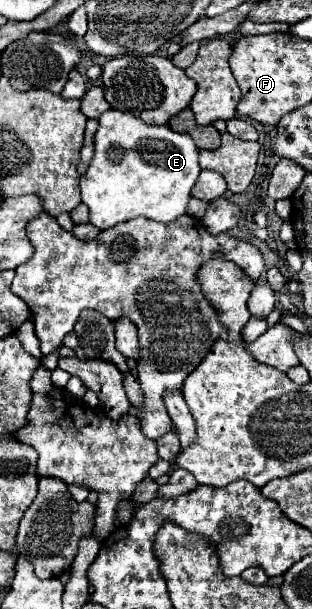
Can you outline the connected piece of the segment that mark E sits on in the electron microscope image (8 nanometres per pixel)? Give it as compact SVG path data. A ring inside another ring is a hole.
M120 110L104 112L98 122L96 152L86 176L80 178L82 202L90 208L90 222L106 230L136 216L164 222L186 214L190 192L200 174L198 148L192 138L168 126L144 124Z

